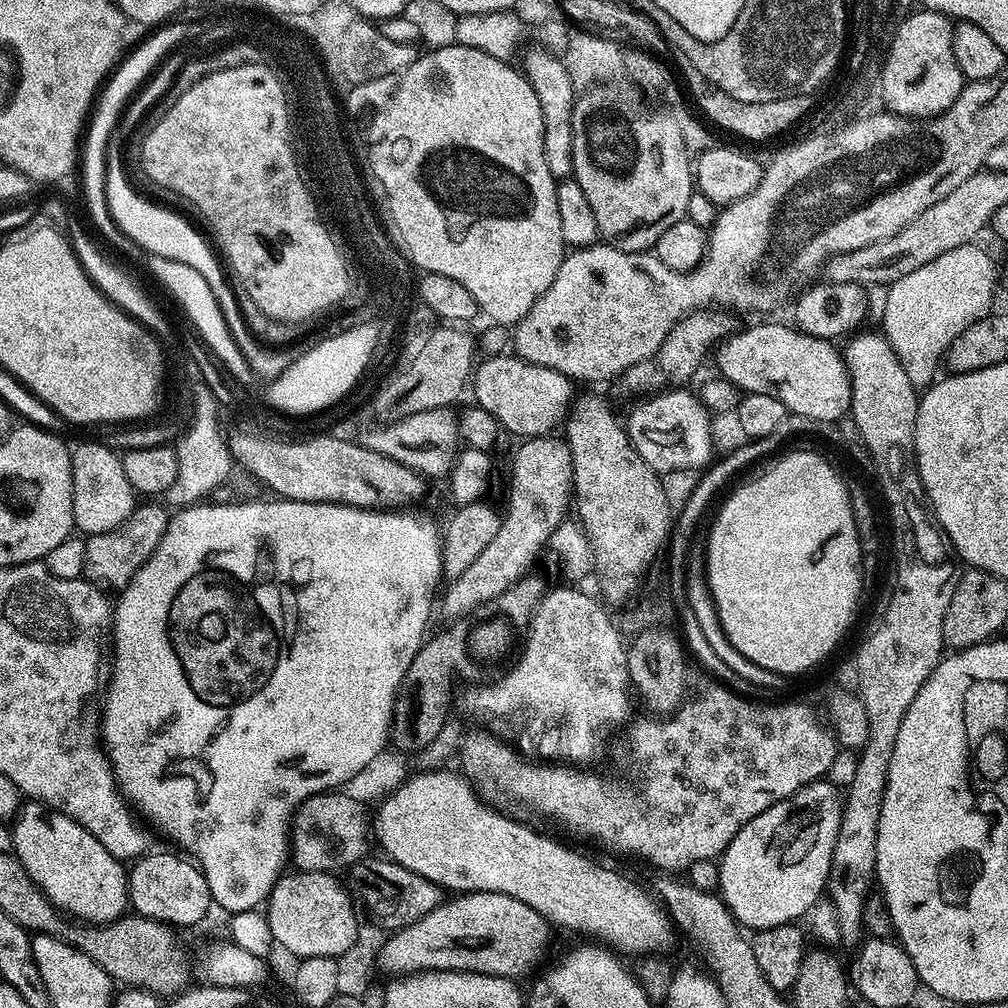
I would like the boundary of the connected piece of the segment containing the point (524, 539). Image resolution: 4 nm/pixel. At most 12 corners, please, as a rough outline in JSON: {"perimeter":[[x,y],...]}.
{"perimeter":[[525,439],[500,529],[451,581],[464,616],[529,575],[574,496],[572,449]]}

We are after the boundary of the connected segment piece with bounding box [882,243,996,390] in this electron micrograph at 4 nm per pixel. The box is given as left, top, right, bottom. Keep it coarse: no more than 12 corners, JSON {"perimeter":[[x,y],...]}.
{"perimeter":[[975,243],[887,285],[882,335],[918,390],[993,311]]}

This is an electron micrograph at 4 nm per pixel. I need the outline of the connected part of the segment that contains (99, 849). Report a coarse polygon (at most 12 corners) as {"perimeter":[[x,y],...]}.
{"perimeter":[[35,802],[10,835],[53,909],[88,926],[129,907],[128,872],[94,834]]}

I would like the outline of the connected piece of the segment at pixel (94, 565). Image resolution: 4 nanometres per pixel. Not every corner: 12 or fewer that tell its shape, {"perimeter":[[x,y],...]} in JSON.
{"perimeter":[[163,503],[136,506],[84,540],[83,579],[123,588],[168,525]]}

